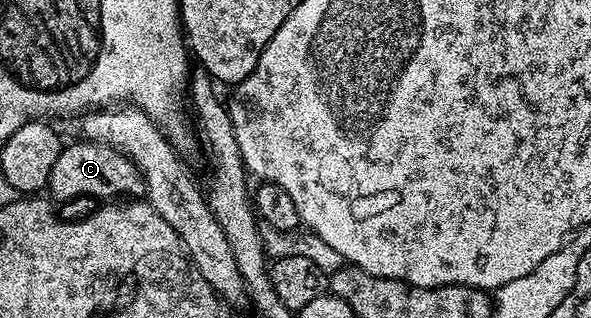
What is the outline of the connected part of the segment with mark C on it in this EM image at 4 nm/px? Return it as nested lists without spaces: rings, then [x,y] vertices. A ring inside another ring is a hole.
[[[91,141],[79,142],[72,143],[69,147],[67,144],[61,150],[58,161],[54,161],[54,169],[50,169],[46,191],[53,200],[80,199],[83,195],[89,195],[92,199],[104,199],[100,201],[116,201],[119,200],[116,199],[119,195],[128,195],[124,197],[140,197],[144,195],[144,178],[140,170],[132,164],[131,159],[127,159],[122,152],[116,151],[113,147],[108,147],[104,143],[93,143]]]

